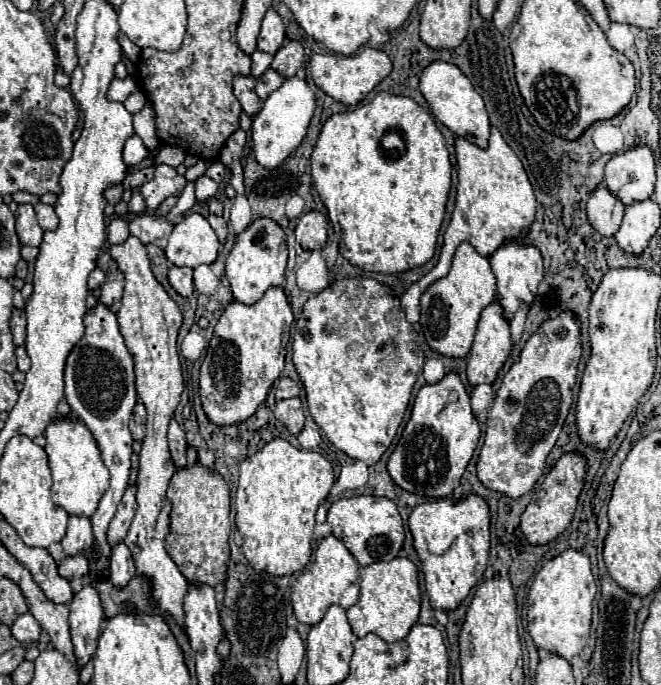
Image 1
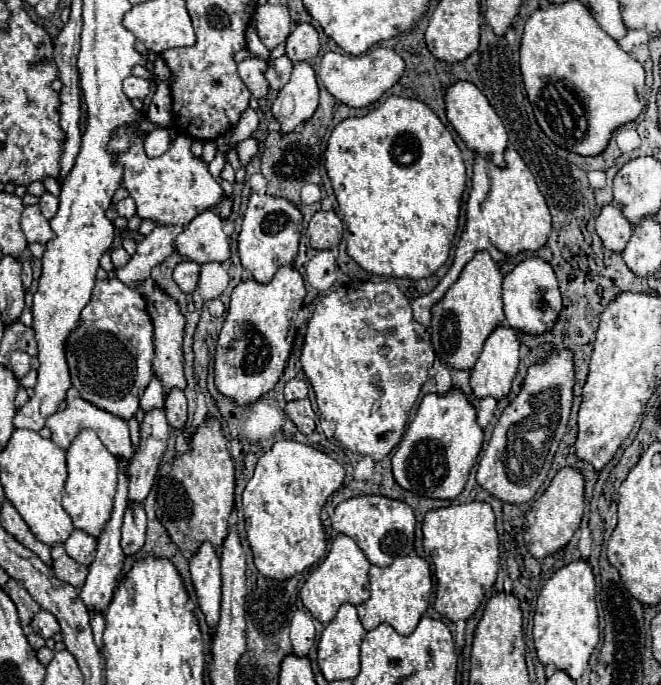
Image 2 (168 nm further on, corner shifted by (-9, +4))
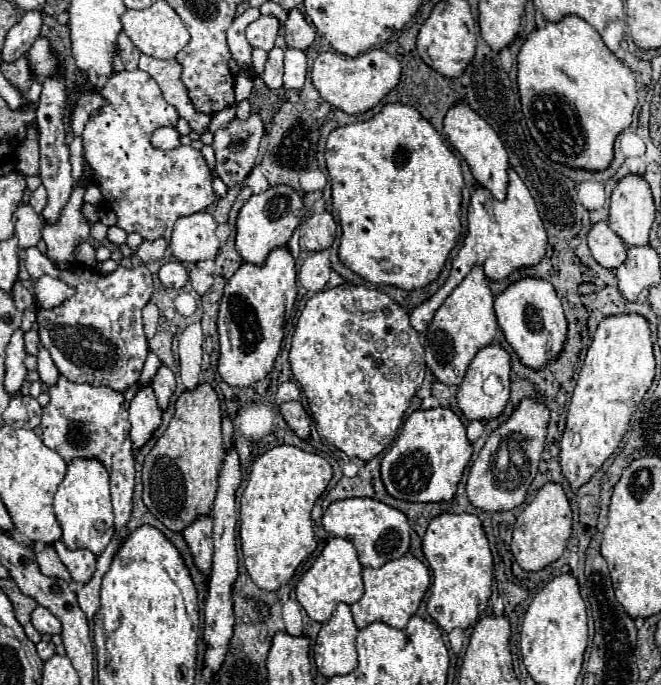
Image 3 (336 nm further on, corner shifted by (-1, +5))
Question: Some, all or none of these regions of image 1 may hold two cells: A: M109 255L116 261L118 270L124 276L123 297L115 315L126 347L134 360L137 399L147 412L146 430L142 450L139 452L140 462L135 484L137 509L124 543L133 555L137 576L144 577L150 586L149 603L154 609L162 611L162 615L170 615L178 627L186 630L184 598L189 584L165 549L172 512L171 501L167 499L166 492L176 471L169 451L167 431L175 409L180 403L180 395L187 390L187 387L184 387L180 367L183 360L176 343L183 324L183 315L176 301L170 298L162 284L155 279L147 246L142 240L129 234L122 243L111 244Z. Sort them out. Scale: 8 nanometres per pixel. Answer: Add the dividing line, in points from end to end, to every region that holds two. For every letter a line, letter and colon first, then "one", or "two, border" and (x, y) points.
A: one

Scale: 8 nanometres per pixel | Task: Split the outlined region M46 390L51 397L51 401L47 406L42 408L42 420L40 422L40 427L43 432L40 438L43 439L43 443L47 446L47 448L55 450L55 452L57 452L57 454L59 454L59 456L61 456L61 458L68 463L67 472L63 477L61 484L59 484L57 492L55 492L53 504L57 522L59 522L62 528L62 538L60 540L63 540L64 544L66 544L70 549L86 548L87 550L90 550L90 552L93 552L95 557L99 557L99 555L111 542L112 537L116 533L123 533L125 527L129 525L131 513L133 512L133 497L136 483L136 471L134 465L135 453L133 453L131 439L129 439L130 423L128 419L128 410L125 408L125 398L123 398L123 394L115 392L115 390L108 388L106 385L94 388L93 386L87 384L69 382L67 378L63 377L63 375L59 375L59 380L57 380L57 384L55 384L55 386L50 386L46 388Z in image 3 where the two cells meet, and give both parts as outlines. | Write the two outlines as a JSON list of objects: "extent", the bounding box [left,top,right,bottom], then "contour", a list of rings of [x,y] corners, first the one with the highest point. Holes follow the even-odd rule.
[{"extent":[40,375,135,533],"contour":[[[59,375],[59,380],[55,386],[46,388],[51,401],[42,408],[42,420],[40,427],[43,430],[40,438],[47,448],[55,450],[66,463],[73,458],[97,458],[109,472],[110,476],[110,497],[114,514],[114,528],[116,533],[123,533],[131,520],[133,512],[133,497],[135,488],[135,453],[132,450],[131,439],[129,439],[130,423],[128,410],[125,408],[125,398],[123,394],[115,392],[106,385],[94,388],[87,384],[77,384],[69,382],[63,375]]]},{"extent":[53,458,116,557],"contour":[[[97,458],[71,459],[55,492],[53,509],[62,528],[60,540],[70,549],[86,548],[99,557],[116,534],[107,467]]]}]

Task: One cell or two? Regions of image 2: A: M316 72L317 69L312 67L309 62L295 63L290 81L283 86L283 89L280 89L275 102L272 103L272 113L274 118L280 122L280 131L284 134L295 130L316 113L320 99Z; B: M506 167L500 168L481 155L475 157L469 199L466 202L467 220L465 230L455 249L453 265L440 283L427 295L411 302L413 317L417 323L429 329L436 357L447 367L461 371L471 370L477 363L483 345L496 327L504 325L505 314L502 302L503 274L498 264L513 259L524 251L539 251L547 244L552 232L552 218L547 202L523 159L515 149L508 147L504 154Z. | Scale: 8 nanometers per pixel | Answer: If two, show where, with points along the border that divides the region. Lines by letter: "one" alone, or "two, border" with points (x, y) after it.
A: one
B: two, border (497, 264), (485, 250), (479, 250), (464, 265), (456, 281), (431, 308), (429, 328)

